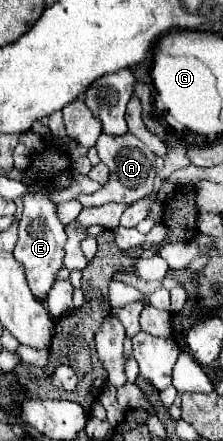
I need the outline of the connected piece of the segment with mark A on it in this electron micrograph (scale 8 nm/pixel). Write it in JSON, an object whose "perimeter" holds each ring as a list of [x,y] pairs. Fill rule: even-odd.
{"perimeter":[[[101,134],[95,144],[99,158],[109,166],[109,182],[95,194],[79,194],[77,202],[81,202],[83,208],[93,208],[93,206],[103,206],[107,202],[123,202],[123,204],[133,204],[141,198],[145,198],[155,180],[155,154],[133,134],[123,134],[123,136],[109,136]]]}

